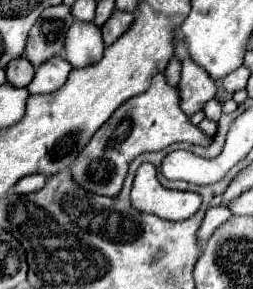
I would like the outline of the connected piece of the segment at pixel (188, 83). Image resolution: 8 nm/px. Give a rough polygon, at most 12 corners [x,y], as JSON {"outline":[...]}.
{"outline":[[176,29],[174,55],[182,61],[182,111],[202,111],[216,97],[214,79],[192,63]]}

